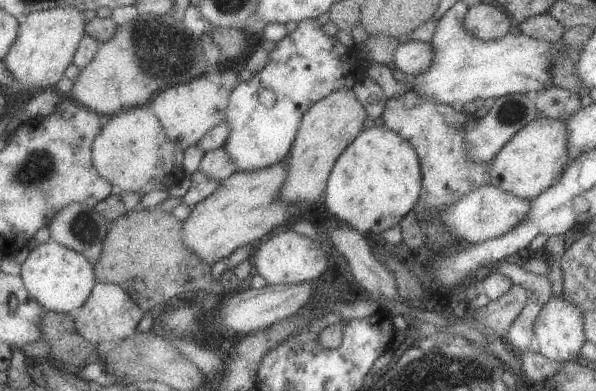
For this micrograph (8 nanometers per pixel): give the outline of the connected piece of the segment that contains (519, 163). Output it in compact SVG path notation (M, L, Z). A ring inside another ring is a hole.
M537 116L506 142L491 160L489 183L519 198L534 199L557 181L567 166L568 130L563 121Z

